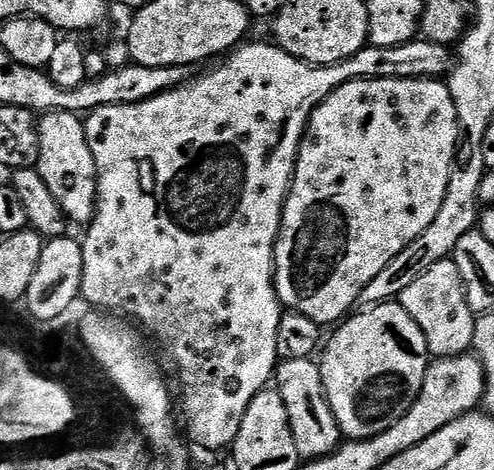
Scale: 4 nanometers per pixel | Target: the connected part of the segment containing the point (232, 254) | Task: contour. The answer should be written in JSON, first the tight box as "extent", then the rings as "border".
{"extent":[81,36,453,450],"border":[[[422,36],[393,48],[368,44],[358,50],[353,57],[332,66],[314,66],[303,62],[270,41],[250,42],[230,51],[229,56],[218,63],[220,66],[216,70],[209,71],[204,78],[192,77],[191,81],[184,82],[182,86],[137,104],[102,106],[90,111],[85,118],[87,139],[89,148],[93,148],[100,189],[107,190],[111,184],[112,194],[107,198],[111,204],[103,202],[98,205],[95,221],[86,227],[87,239],[82,239],[81,242],[83,247],[81,294],[84,294],[93,305],[104,306],[112,315],[128,314],[129,317],[136,318],[149,333],[155,334],[156,340],[167,349],[168,356],[175,361],[175,366],[179,369],[179,382],[183,385],[183,406],[187,409],[188,420],[191,421],[191,434],[207,450],[234,447],[237,432],[241,432],[241,420],[245,420],[249,404],[270,383],[267,381],[273,378],[281,361],[279,325],[285,310],[280,303],[279,293],[275,290],[275,245],[279,242],[279,230],[283,227],[283,206],[286,205],[287,194],[291,191],[291,177],[295,174],[299,145],[307,133],[307,124],[313,112],[338,86],[353,82],[357,78],[442,79],[450,75],[453,65],[452,47],[429,42]]]}

